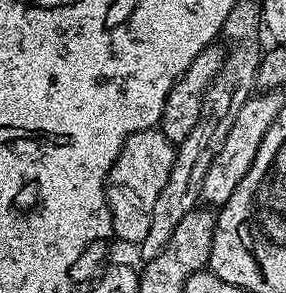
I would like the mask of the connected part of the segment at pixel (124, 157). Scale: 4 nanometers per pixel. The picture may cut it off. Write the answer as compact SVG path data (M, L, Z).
M158 128L134 132L134 136L124 141L123 148L118 152L118 160L114 160L108 180L104 183L104 195L112 213L112 233L117 239L120 237L122 241L132 244L146 240L146 232L150 232L150 220L154 217L154 204L158 201L162 188L166 188L170 180L175 159L176 146L170 140L166 140L166 136Z

